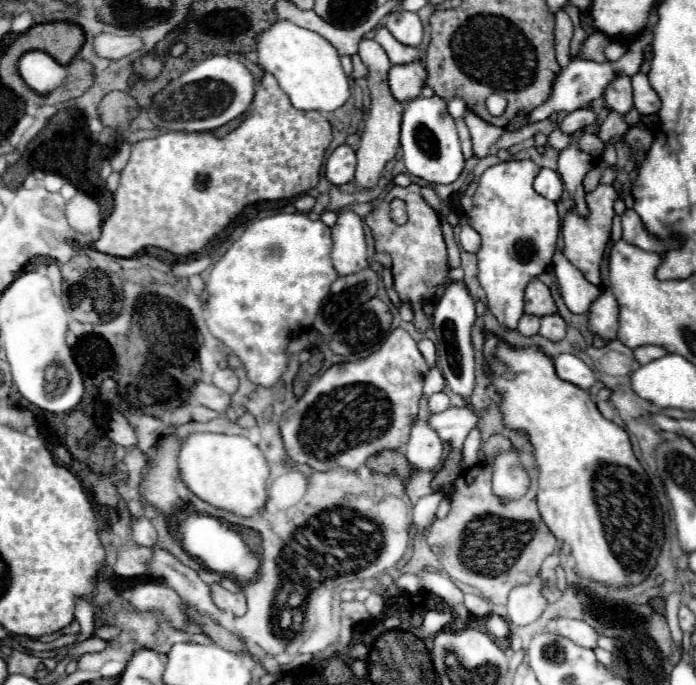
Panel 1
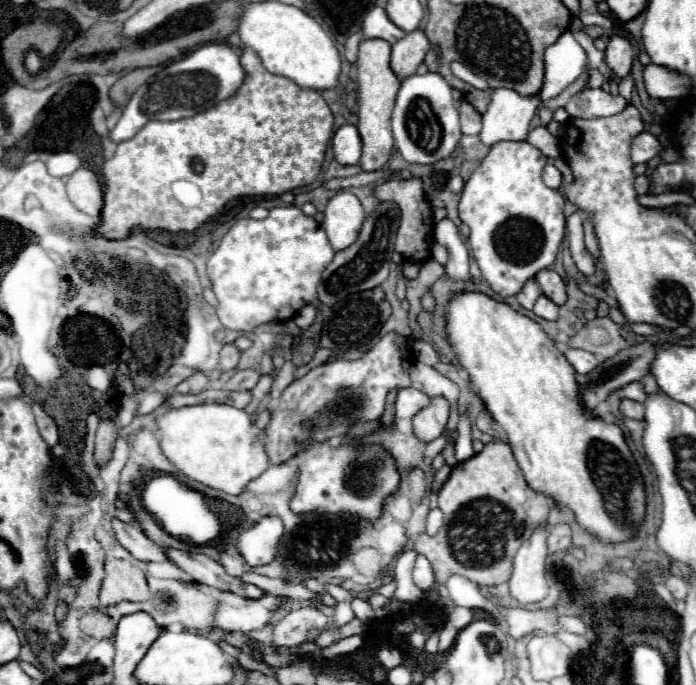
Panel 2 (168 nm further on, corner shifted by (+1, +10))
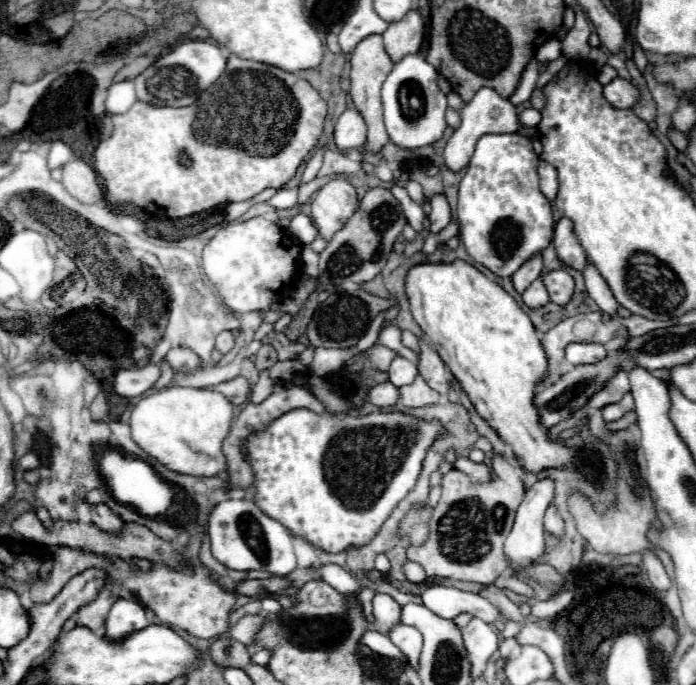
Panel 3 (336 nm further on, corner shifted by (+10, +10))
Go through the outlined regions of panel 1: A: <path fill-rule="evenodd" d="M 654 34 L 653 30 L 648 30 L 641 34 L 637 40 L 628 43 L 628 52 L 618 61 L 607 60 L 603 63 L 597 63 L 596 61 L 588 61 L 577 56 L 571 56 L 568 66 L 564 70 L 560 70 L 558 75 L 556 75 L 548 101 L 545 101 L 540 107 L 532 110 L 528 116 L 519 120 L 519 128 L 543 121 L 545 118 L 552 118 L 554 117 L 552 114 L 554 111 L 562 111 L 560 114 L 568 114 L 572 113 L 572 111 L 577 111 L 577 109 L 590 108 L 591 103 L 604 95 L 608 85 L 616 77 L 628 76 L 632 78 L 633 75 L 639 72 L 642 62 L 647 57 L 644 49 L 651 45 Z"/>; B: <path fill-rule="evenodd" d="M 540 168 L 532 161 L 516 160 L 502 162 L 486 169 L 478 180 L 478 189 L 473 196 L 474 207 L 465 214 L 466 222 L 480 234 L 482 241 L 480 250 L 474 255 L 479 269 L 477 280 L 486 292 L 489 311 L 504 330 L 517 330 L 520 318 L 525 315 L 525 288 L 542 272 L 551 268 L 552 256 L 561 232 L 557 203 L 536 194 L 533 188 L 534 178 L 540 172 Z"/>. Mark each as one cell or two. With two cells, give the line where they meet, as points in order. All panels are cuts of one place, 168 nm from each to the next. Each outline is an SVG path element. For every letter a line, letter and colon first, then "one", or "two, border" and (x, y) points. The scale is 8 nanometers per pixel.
A: one
B: one

